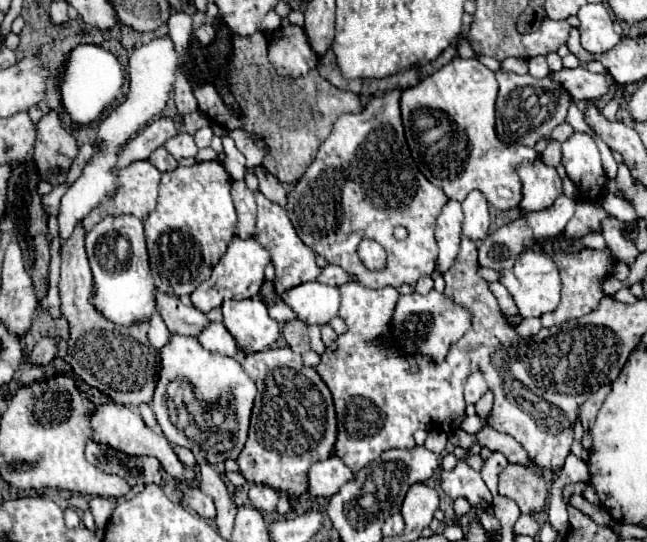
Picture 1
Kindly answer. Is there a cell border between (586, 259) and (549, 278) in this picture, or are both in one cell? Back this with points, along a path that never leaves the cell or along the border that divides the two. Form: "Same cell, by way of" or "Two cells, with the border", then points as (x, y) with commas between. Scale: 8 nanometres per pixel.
Two cells, with the border (540, 318), (543, 314), (553, 312), (557, 308), (562, 290), (559, 269), (555, 261), (550, 257), (549, 252)

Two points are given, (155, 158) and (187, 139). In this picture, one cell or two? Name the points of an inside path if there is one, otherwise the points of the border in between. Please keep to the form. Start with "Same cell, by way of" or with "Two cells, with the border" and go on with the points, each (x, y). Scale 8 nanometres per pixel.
Two cells, with the border (164, 146), (173, 155), (173, 158), (176, 158), (178, 161)

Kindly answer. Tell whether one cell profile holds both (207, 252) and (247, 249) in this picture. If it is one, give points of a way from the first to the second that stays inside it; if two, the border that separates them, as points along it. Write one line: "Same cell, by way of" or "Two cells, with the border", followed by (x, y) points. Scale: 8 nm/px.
Two cells, with the border (188, 299), (205, 280), (211, 277), (213, 268), (219, 263), (223, 254), (227, 251), (231, 240), (236, 235)

